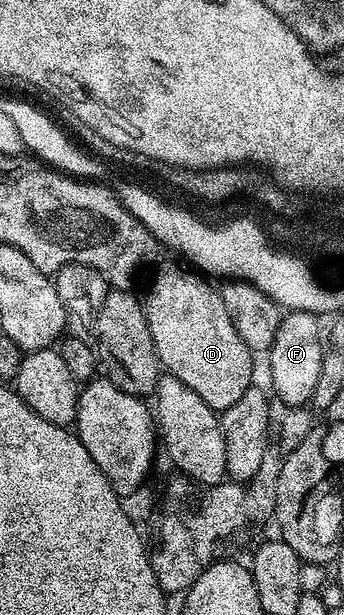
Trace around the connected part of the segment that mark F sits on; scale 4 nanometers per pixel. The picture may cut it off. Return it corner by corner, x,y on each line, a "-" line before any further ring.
288,311
277,326
277,338
269,349
271,384
287,406
307,406
321,375
321,358
325,351
325,336
319,333
320,317
311,312

